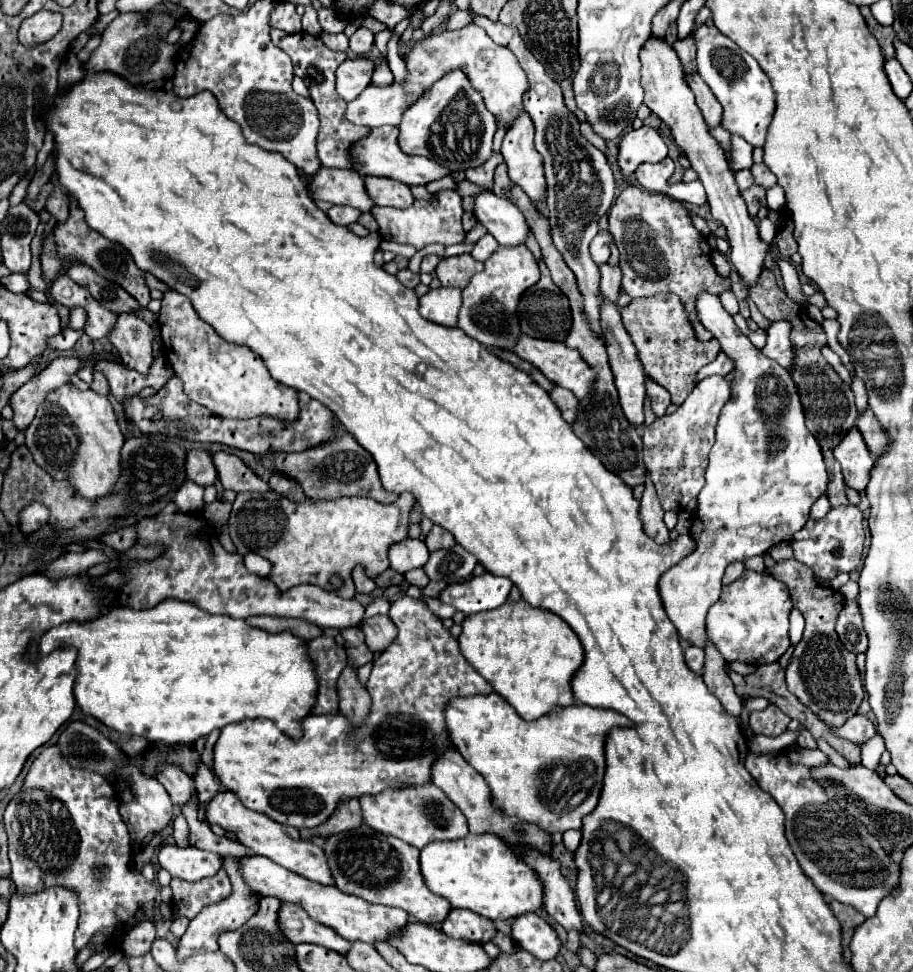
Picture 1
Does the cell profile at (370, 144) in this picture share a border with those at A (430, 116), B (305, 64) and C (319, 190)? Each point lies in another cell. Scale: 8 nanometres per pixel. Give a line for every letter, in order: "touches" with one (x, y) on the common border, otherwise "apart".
A: touches (419, 154)
B: touches (350, 146)
C: touches (357, 172)

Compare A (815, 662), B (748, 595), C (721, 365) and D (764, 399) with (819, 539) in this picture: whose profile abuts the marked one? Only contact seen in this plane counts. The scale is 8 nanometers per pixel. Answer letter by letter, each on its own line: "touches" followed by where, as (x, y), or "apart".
A: touches (804, 565)
B: apart
C: apart
D: touches (799, 529)

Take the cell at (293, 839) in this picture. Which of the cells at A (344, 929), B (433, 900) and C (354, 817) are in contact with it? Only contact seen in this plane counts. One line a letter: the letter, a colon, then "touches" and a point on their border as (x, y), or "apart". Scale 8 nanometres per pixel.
A: touches (292, 871)
B: touches (328, 865)
C: touches (303, 839)

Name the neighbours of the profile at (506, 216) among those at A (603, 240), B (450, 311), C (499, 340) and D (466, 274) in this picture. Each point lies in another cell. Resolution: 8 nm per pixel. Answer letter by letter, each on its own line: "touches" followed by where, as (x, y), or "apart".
A: apart
B: apart
C: touches (511, 245)
D: apart

